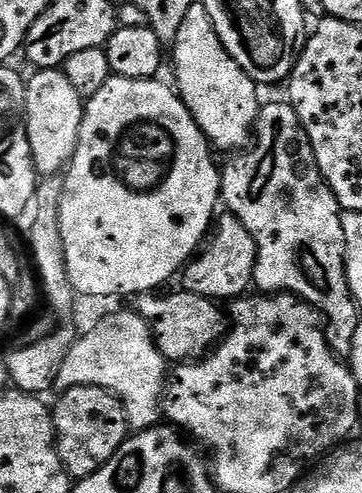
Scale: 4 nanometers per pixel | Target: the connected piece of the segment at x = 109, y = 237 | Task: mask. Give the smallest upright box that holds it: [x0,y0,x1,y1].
[59,76,221,299]

